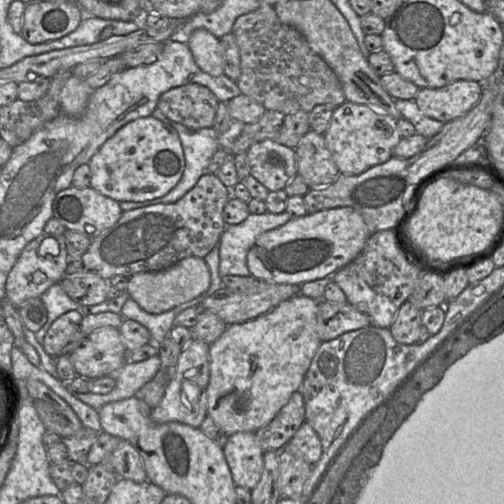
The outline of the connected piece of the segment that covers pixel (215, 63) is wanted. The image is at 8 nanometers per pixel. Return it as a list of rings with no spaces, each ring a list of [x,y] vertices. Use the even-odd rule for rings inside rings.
[[[199,28],[191,34],[187,45],[195,63],[203,72],[213,77],[224,74],[224,48],[219,38]]]

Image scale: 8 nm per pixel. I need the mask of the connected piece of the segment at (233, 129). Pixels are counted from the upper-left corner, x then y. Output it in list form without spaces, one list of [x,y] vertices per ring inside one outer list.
[[[157,108],[153,111],[151,116],[157,118],[164,124],[172,126],[177,131],[179,139],[181,141],[183,152],[184,152],[184,158],[185,158],[184,171],[180,180],[175,185],[175,187],[172,188],[166,195],[162,197],[155,198],[152,200],[146,200],[142,202],[132,202],[132,201],[119,202],[120,207],[123,212],[130,211],[130,210],[137,209],[137,208],[143,208],[146,206],[151,206],[151,205],[156,205],[156,204],[169,204],[169,203],[174,203],[178,201],[190,189],[192,189],[195,186],[199,178],[204,174],[204,169],[208,166],[211,157],[219,149],[219,147],[222,148],[222,147],[229,146],[240,135],[240,133],[243,130],[243,127],[245,126],[244,123],[233,120],[230,128],[223,134],[217,136],[215,130],[212,127],[201,128],[198,130],[190,130],[187,127],[183,126],[182,124],[174,122],[170,120],[169,118],[167,118]]]

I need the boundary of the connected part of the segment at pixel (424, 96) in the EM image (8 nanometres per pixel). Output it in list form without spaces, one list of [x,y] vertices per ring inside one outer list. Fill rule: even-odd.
[[[458,80],[441,88],[421,88],[414,102],[427,117],[448,123],[465,115],[478,103],[483,84]]]

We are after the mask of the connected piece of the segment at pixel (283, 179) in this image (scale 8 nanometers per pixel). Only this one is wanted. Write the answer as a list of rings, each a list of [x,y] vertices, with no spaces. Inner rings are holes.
[[[274,139],[253,144],[246,153],[250,175],[270,192],[284,189],[297,174],[295,149]]]

